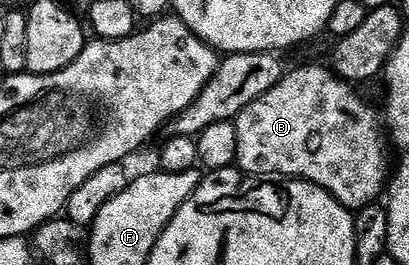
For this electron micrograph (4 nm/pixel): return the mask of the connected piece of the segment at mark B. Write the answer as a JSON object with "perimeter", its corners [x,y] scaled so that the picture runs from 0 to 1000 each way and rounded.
{"perimeter":[[[800,245],[792,249],[733,249],[726,264],[707,260],[702,275],[697,275],[694,298],[670,332],[660,332],[660,347],[650,347],[650,362],[621,377],[621,392],[604,400],[604,408],[572,449],[577,494],[582,498],[582,589],[577,592],[577,626],[609,664],[692,664],[704,679],[765,687],[770,702],[782,702],[800,732],[826,751],[848,792],[868,800],[890,777],[912,774],[912,766],[927,751],[919,743],[924,743],[927,732],[932,743],[932,736],[941,728],[944,691],[954,672],[954,649],[951,657],[946,649],[949,596],[939,585],[939,521],[929,509],[934,460],[924,442],[922,419],[917,430],[917,423],[861,343],[868,336],[863,336],[853,313],[824,291]]]}

